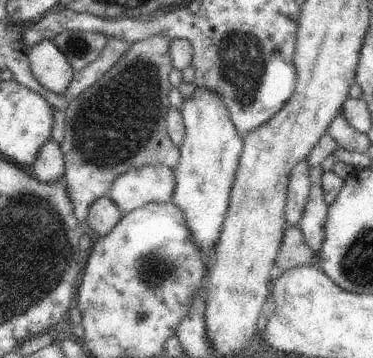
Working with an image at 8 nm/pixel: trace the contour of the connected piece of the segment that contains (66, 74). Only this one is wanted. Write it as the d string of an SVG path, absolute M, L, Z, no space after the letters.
M44 40L28 49L34 79L65 99L65 93L75 71L53 40Z

